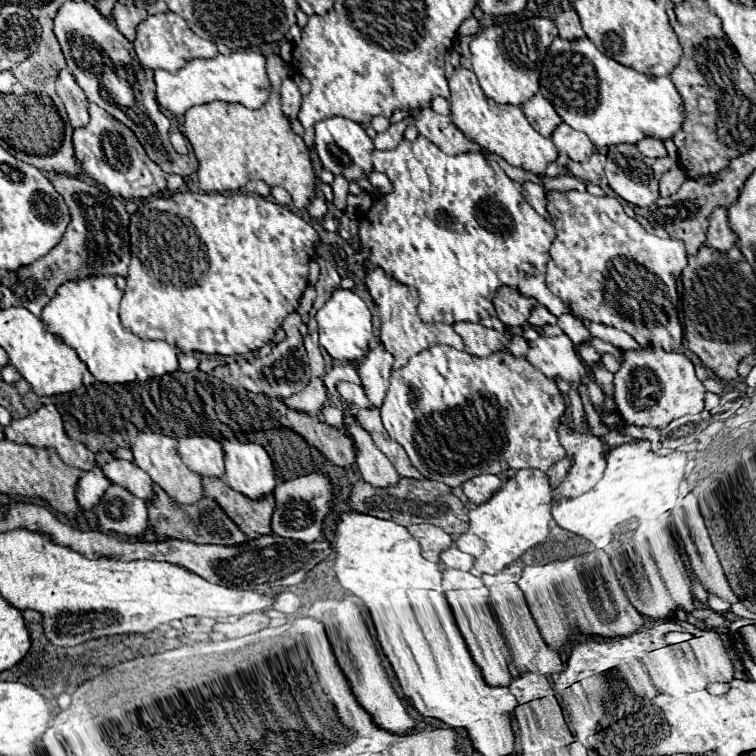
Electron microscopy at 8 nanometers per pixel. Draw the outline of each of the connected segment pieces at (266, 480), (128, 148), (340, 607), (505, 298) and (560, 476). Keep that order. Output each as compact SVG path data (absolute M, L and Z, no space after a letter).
M223 440L225 480L227 484L257 500L273 492L277 480L269 454L259 444L241 444L239 440Z
M89 104L89 124L73 130L73 148L75 158L89 178L103 184L113 196L121 196L123 200L149 198L165 190L167 174L149 160L137 136L111 114L103 112L97 104Z
M319 600L309 608L309 616L319 620L325 626L327 638L329 638L335 658L337 658L337 664L343 670L357 702L371 716L371 720L381 730L387 730L391 734L397 734L397 736L409 734L415 728L415 720L405 712L401 700L397 698L397 694L387 678L387 672L381 664L381 656L377 654L375 642L369 634L369 628L363 620L359 606L351 600Z
M501 286L499 292L495 294L495 310L499 320L505 326L523 326L527 324L531 310L535 308L535 300L529 296L523 296L519 290L511 286Z
M565 456L565 458L557 460L557 462L547 470L549 482L551 482L551 484L561 484L561 482L567 478L567 474L569 474L571 464L573 464L573 458L571 458L571 456Z

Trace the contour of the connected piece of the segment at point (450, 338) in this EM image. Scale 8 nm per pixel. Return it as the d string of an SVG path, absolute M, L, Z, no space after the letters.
M373 268L367 272L365 286L371 292L371 298L377 306L377 316L381 320L381 344L395 358L393 370L399 370L401 366L405 366L409 362L411 356L419 354L434 344L447 344L457 350L463 350L463 340L459 334L455 334L453 326L449 326L449 324L423 324L419 320L417 306L420 300L415 288L389 280L381 268Z

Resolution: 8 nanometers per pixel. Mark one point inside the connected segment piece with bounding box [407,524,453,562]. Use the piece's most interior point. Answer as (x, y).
(433, 540)

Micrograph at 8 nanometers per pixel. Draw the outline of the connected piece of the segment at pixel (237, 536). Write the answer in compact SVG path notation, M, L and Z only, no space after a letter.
M153 484L153 494L155 498L147 502L149 524L155 530L155 534L163 538L179 538L179 540L191 540L197 544L225 544L225 546L243 544L247 540L247 536L241 534L239 526L221 510L221 506L211 496L203 496L195 504L177 504L157 484Z

